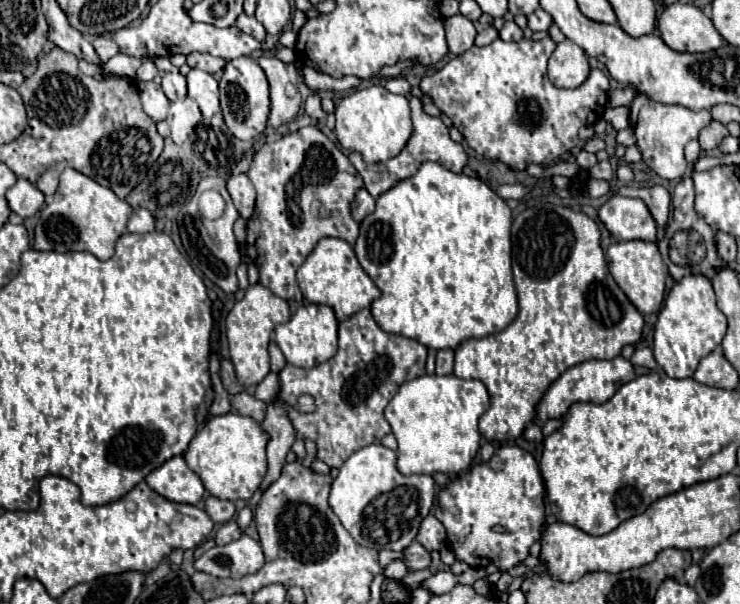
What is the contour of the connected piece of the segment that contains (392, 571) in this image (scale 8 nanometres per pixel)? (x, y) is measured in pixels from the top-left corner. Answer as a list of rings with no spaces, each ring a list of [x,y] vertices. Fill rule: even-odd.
[[[400,559],[395,560],[389,564],[384,571],[384,574],[387,578],[393,578],[396,580],[401,580],[408,573],[409,571],[407,569],[405,561]]]

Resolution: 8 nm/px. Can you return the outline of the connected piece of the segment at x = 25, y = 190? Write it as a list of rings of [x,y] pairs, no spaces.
[[[19,179],[9,191],[7,191],[7,201],[13,213],[19,217],[33,217],[41,205],[45,203],[45,195],[27,179]]]

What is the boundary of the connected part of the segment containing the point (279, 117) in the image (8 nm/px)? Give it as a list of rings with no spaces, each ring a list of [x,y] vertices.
[[[261,57],[257,63],[265,71],[271,87],[269,127],[277,129],[283,123],[289,123],[291,119],[295,119],[299,113],[303,99],[297,85],[301,77],[293,63],[283,63],[277,57]]]

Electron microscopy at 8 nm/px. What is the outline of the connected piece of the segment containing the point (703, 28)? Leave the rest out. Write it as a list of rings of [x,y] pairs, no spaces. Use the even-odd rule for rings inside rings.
[[[675,1],[667,5],[657,19],[657,29],[665,45],[675,51],[707,53],[723,45],[723,37],[711,19],[695,5]]]

